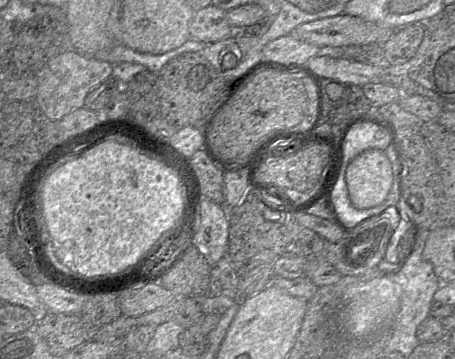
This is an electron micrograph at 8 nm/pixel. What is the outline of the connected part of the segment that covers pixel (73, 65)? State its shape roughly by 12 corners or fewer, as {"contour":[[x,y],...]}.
{"contour":[[61,50],[35,73],[36,108],[60,121],[113,66]]}

